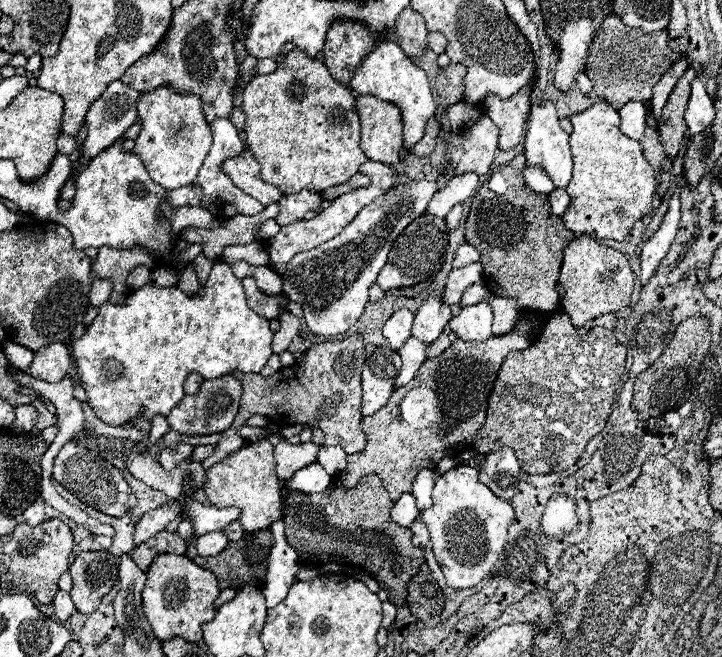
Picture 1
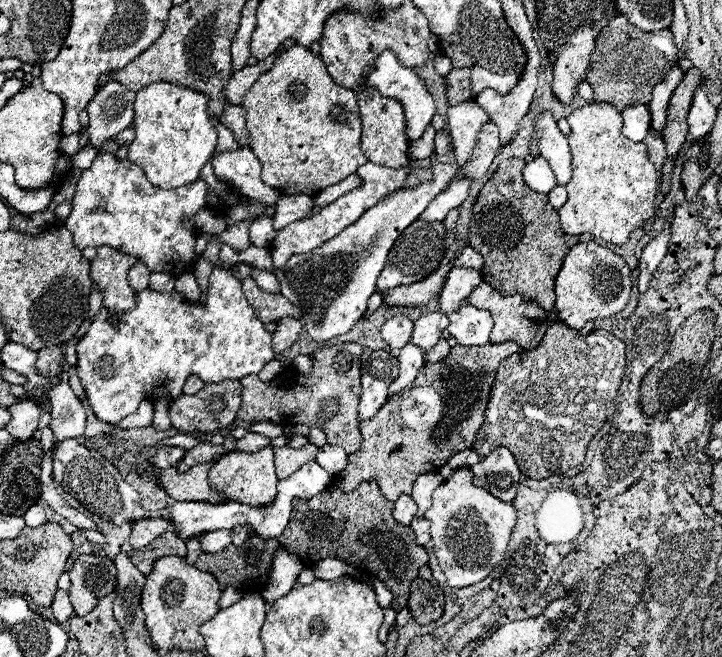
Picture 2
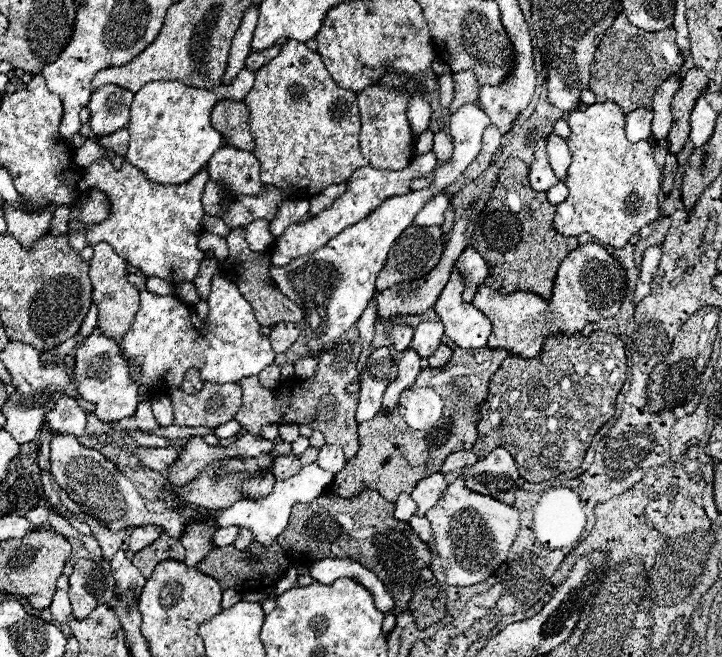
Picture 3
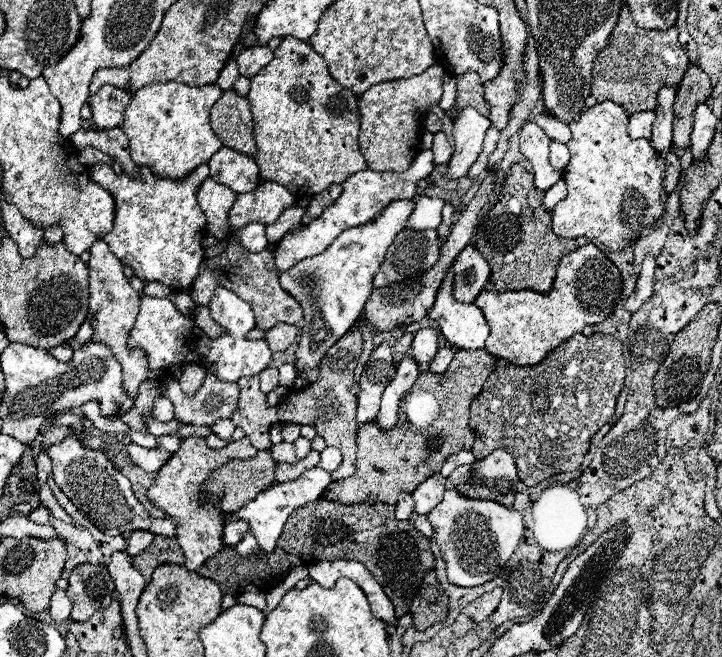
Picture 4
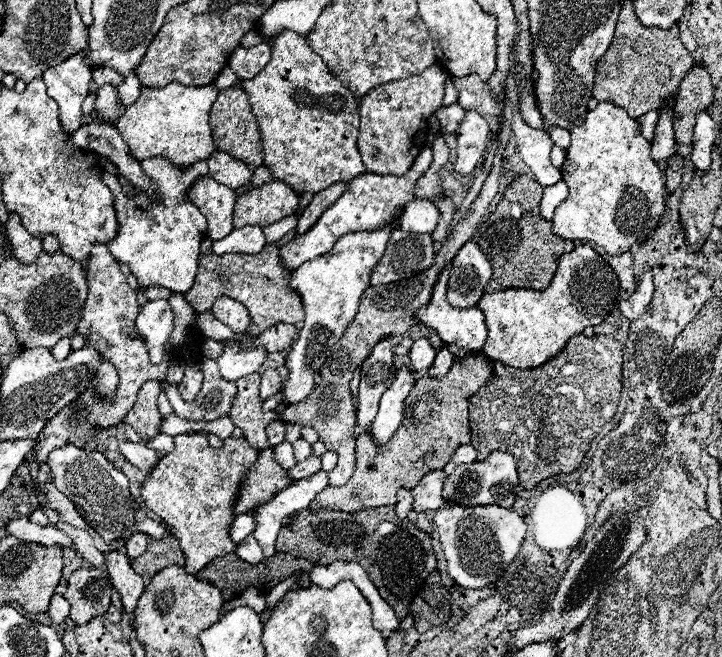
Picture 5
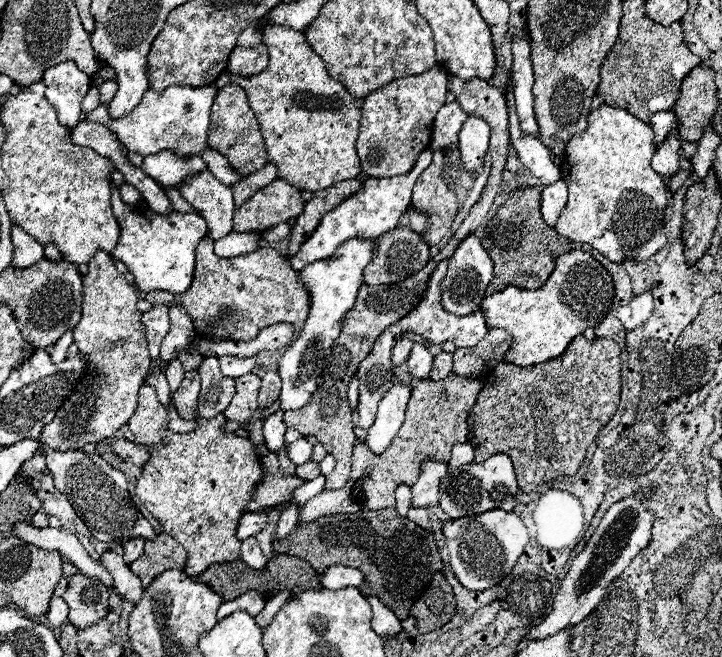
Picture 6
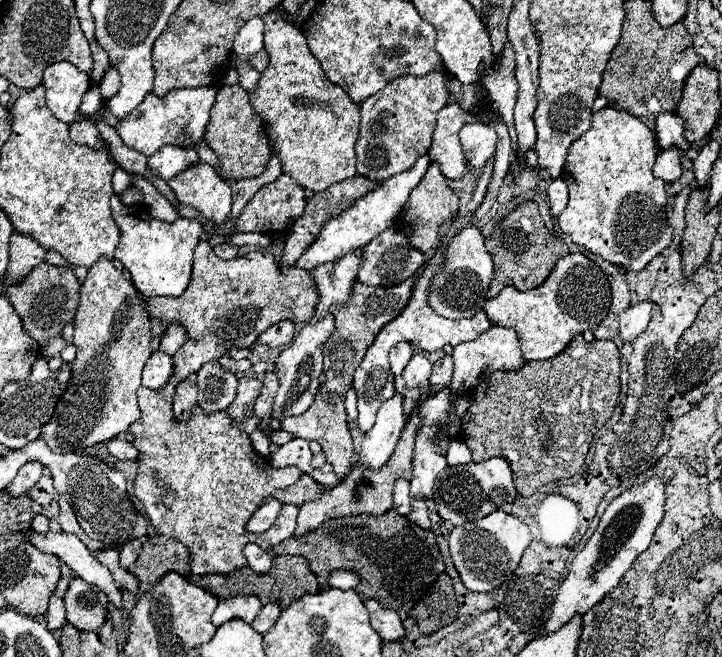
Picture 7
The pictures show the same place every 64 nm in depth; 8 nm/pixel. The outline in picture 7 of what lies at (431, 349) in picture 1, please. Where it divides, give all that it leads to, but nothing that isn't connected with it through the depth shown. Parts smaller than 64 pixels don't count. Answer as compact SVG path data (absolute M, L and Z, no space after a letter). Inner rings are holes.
M452 356L440 358L440 360L434 364L434 368L432 368L430 384L432 384L432 386L448 386L450 380L452 380L452 370L454 370Z

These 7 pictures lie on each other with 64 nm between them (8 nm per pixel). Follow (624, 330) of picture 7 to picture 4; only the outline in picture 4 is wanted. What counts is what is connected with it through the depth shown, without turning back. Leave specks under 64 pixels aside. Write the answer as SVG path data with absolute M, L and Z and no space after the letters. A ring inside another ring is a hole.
M648 256L644 262L642 262L642 272L638 276L638 282L636 282L636 290L634 294L630 294L630 298L624 302L624 308L630 312L630 314L636 314L638 308L650 300L652 296L652 290L654 290L654 270L656 270L656 260L654 256Z

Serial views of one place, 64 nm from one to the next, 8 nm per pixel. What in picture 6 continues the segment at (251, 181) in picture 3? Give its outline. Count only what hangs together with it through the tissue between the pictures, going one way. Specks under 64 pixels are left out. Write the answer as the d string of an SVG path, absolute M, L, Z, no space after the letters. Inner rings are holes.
M206 148L202 154L202 160L208 164L208 168L210 168L210 172L220 180L220 182L224 182L224 184L228 184L228 186L232 186L232 184L236 184L238 180L242 180L230 166L228 166L228 162L224 160L224 156L222 154L218 154L216 150L210 150L210 148Z

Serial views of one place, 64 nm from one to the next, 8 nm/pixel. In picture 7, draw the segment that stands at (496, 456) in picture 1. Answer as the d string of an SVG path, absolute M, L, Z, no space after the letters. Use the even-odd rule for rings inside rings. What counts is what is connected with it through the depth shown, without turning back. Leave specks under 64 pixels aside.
M490 458L482 464L472 462L472 464L448 466L444 468L444 472L440 472L436 480L436 492L434 492L436 512L440 520L448 526L464 526L466 522L476 522L496 510L510 512L516 500L518 492L514 488L512 468L506 458Z

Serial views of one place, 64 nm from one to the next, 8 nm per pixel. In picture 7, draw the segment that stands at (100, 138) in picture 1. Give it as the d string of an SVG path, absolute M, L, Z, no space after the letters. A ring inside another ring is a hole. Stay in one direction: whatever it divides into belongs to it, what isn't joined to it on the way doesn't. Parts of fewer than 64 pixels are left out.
M112 64L108 66L108 70L106 70L104 78L100 80L98 88L100 88L100 94L104 98L112 98L118 92L118 88L120 88L120 74L118 74L116 66L112 66Z

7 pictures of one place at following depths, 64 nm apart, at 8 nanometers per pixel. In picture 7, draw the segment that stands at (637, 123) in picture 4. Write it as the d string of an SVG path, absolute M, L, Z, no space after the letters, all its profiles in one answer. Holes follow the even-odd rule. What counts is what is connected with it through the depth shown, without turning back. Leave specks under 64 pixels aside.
M666 112L656 118L656 138L660 148L692 148L692 144L684 138L684 120L674 112Z

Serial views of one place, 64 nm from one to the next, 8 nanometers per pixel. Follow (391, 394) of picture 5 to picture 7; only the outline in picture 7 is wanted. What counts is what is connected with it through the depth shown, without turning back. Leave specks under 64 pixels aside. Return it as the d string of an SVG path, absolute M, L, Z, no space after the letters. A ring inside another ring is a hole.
M394 392L394 396L380 406L372 430L364 434L362 448L356 456L354 466L382 468L396 450L404 424L406 424L404 398Z

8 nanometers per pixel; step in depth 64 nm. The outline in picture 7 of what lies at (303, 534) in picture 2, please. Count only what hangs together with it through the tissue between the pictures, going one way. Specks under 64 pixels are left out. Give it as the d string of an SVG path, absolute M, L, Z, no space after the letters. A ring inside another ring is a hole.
M388 510L382 516L348 516L324 522L320 528L304 534L302 538L288 538L272 548L274 556L302 556L308 560L312 574L318 578L318 588L326 592L330 588L328 576L334 570L348 570L360 576L360 584L354 588L360 600L376 598L382 606L398 612L402 620L408 618L408 612L424 592L432 588L436 576L446 574L444 560L438 550L438 542L432 530L422 530L412 524L408 518L400 516L394 510Z

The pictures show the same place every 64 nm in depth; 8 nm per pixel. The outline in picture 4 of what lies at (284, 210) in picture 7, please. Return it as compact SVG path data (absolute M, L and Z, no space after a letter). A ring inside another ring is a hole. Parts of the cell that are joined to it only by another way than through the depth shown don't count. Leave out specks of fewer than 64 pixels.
M264 182L254 192L236 194L236 202L228 216L228 224L234 230L244 228L252 222L272 224L280 218L280 212L284 212L284 208L290 208L294 202L296 196L288 192L288 188L276 182Z

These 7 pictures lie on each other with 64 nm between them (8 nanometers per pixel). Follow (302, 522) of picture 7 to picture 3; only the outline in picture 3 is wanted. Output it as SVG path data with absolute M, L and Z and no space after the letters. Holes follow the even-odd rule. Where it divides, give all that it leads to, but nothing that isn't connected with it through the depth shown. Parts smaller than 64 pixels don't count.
M456 346L450 362L444 368L422 370L412 388L402 394L390 416L380 412L376 418L358 426L360 450L346 464L346 468L334 476L330 492L352 498L364 488L372 488L380 492L384 500L394 502L400 492L410 494L422 478L440 472L448 454L458 452L460 448L472 450L478 438L476 408L486 398L490 376L508 356L510 352L490 350L488 346L478 350Z

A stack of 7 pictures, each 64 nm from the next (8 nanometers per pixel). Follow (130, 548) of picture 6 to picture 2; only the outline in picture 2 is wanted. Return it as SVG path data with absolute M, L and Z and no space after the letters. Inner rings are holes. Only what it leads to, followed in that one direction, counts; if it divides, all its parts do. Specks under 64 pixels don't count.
M156 518L156 520L140 520L132 524L130 534L130 546L132 548L144 548L148 546L156 536L160 536L168 528L168 520Z

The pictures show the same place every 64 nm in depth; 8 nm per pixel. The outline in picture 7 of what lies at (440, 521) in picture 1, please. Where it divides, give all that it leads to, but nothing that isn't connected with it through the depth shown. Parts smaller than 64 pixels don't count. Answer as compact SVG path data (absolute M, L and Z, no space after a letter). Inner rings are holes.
M492 512L484 520L452 528L450 554L452 562L462 578L462 584L472 592L492 592L518 568L524 550L528 548L532 534L526 524L506 512Z

